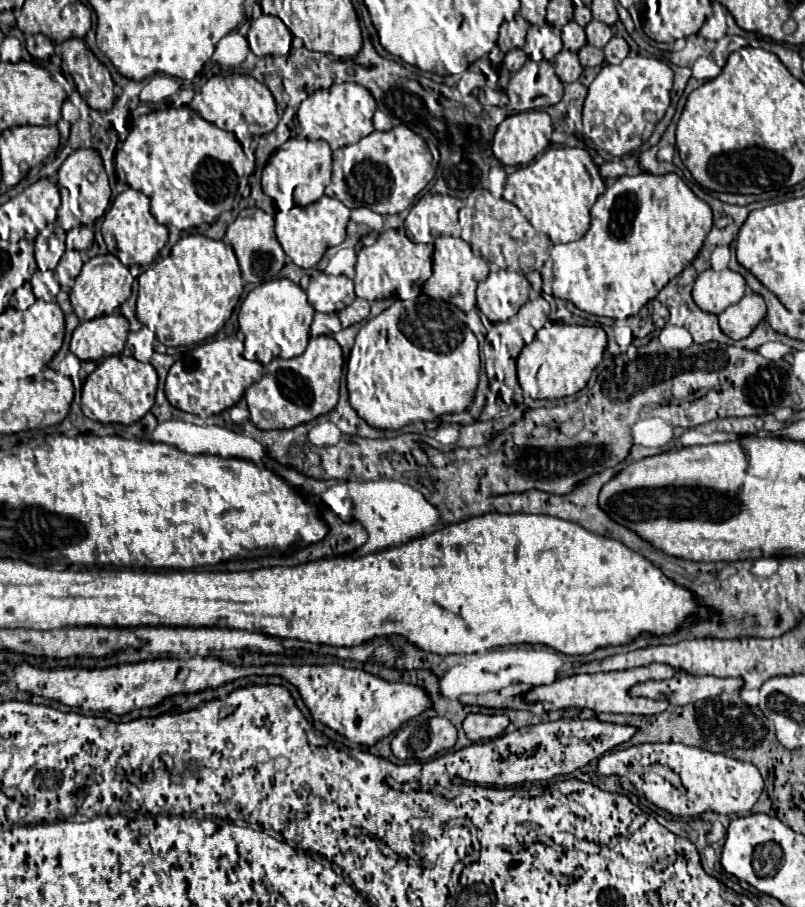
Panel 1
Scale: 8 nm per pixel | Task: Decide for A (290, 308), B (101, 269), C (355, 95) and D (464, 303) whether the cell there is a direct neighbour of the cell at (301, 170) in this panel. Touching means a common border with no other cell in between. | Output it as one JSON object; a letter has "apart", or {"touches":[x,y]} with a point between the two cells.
{"A":"apart","B":"apart","C":{"touches":[319,139]},"D":"apart"}

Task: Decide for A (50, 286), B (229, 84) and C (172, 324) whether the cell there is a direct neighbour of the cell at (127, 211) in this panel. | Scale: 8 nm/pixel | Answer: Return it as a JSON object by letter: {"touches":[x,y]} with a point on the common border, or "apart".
{"A":"apart","B":"apart","C":{"touches":[150,264]}}

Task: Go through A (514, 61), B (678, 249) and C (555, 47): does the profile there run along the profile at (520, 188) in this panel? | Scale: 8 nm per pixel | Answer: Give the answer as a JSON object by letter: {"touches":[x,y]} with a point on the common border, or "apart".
{"A":"apart","B":{"touches":[590,220]},"C":"apart"}

